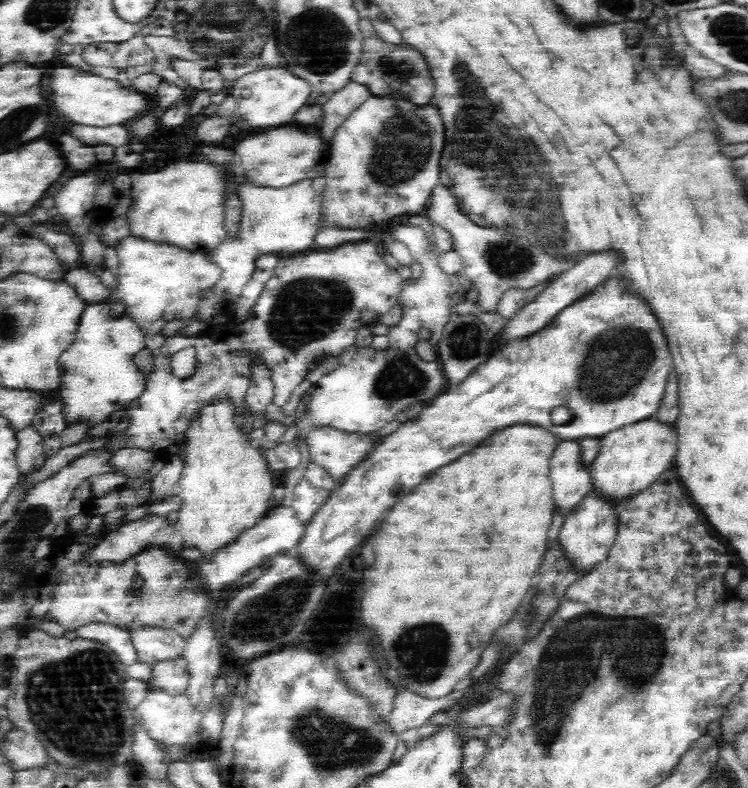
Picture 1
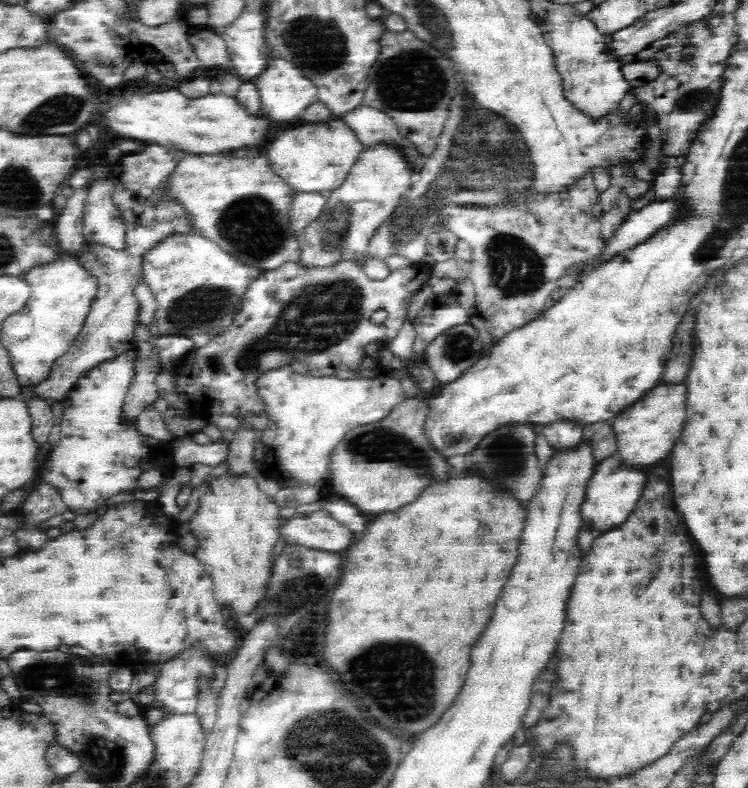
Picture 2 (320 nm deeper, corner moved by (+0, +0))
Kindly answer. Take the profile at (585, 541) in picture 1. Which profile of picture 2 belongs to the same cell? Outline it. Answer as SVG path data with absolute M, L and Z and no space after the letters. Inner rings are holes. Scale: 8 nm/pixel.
M615 456L601 460L588 479L584 498L579 506L579 515L583 524L587 524L593 532L600 535L624 524L636 506L637 500L641 498L644 485L644 472L632 470L629 466L621 464L619 458Z

